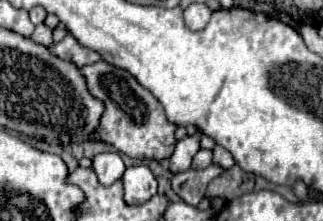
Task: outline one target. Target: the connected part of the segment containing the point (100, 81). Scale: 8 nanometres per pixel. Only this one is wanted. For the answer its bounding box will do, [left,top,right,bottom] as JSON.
[80,60,176,160]

